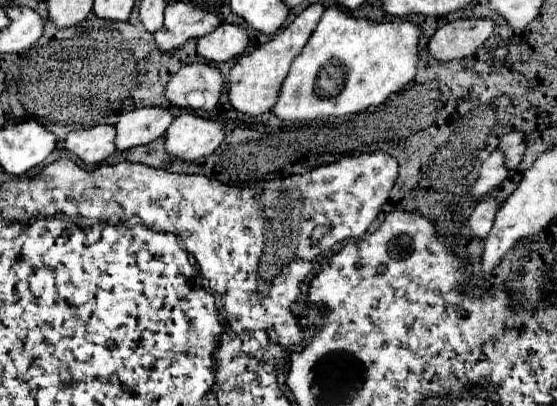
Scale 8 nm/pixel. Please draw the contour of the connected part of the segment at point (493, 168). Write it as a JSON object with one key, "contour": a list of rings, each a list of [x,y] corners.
{"contour":[[[493,150],[489,154],[489,158],[481,164],[479,176],[477,176],[475,184],[469,190],[469,198],[481,200],[489,190],[497,188],[507,176],[509,176],[509,170],[503,164],[503,154],[497,152],[497,150]]]}

